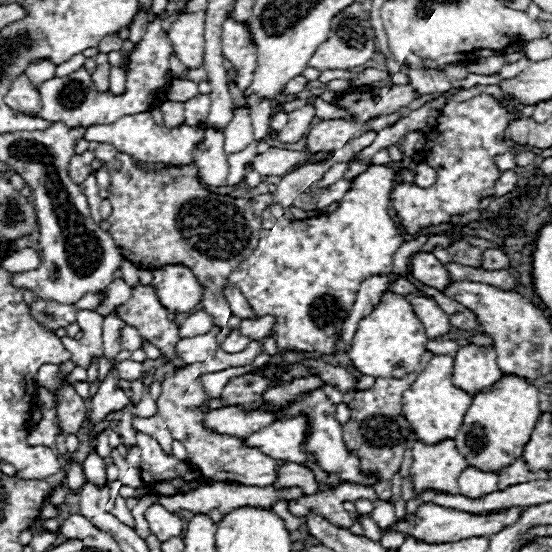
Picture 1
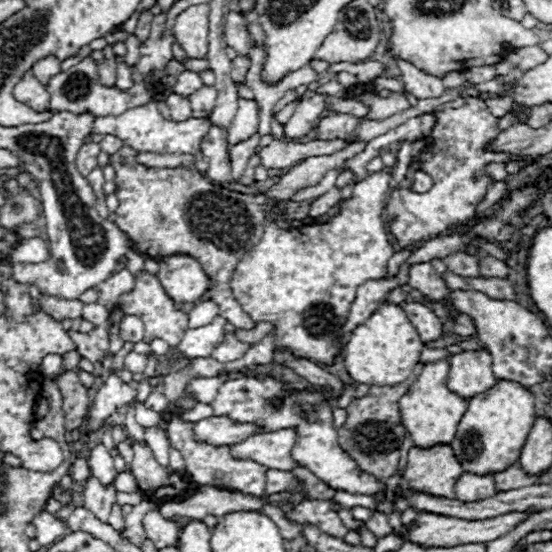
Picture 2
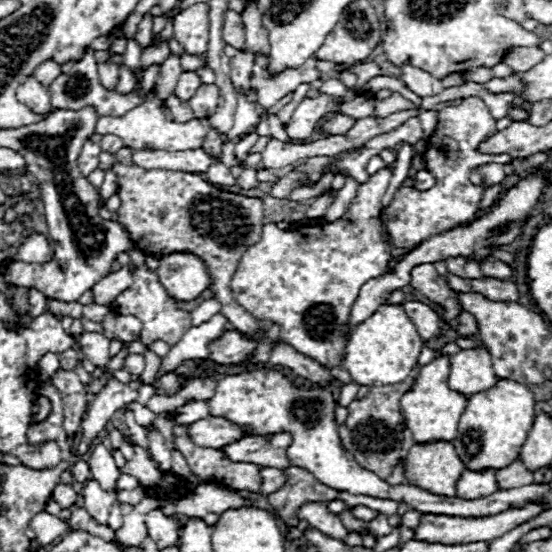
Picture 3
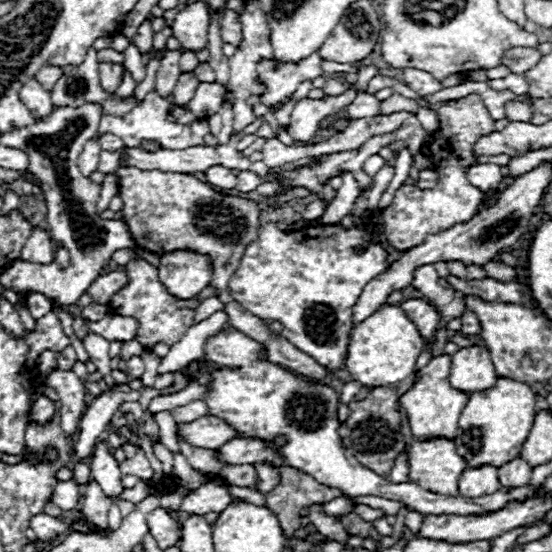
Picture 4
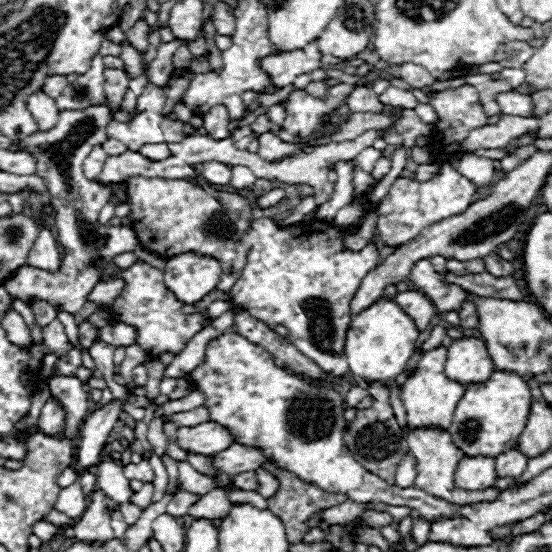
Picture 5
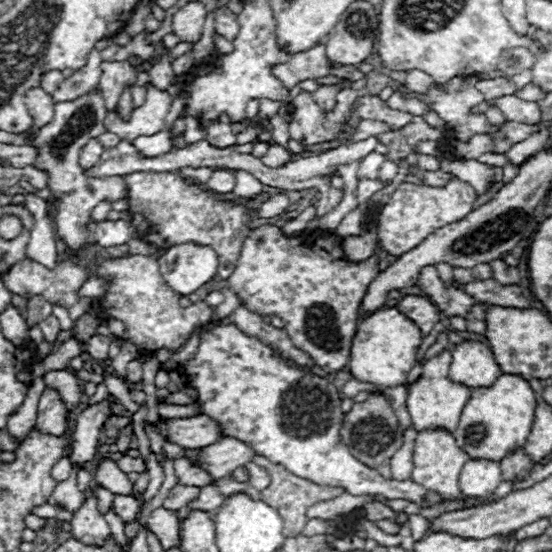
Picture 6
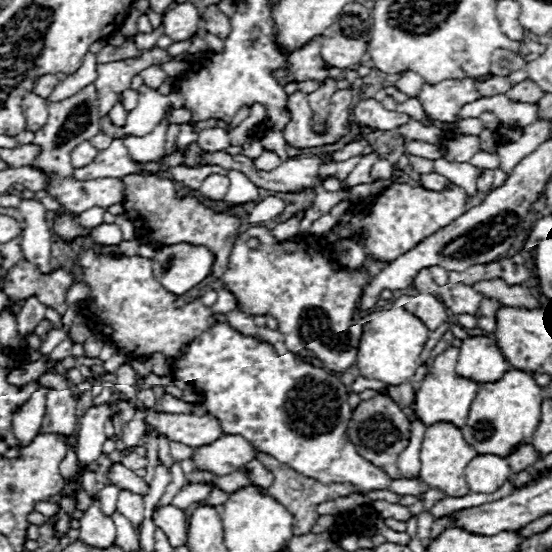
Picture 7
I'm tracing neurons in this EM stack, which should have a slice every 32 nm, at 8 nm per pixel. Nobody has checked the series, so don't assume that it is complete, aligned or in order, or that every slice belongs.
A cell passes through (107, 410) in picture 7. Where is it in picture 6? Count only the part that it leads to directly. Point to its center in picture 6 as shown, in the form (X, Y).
(84, 435)

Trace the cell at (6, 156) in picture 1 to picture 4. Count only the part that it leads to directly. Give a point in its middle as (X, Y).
(85, 245)

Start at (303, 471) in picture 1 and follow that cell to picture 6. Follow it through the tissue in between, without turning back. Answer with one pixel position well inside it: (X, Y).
(258, 478)

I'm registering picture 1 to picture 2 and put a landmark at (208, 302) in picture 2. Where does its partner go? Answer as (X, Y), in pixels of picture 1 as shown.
(203, 310)

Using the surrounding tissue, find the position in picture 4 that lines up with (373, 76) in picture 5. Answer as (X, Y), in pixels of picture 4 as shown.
(377, 82)

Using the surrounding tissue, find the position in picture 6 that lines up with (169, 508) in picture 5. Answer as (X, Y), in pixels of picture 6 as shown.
(165, 502)

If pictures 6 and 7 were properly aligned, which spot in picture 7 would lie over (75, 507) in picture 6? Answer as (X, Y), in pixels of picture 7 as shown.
(82, 505)

